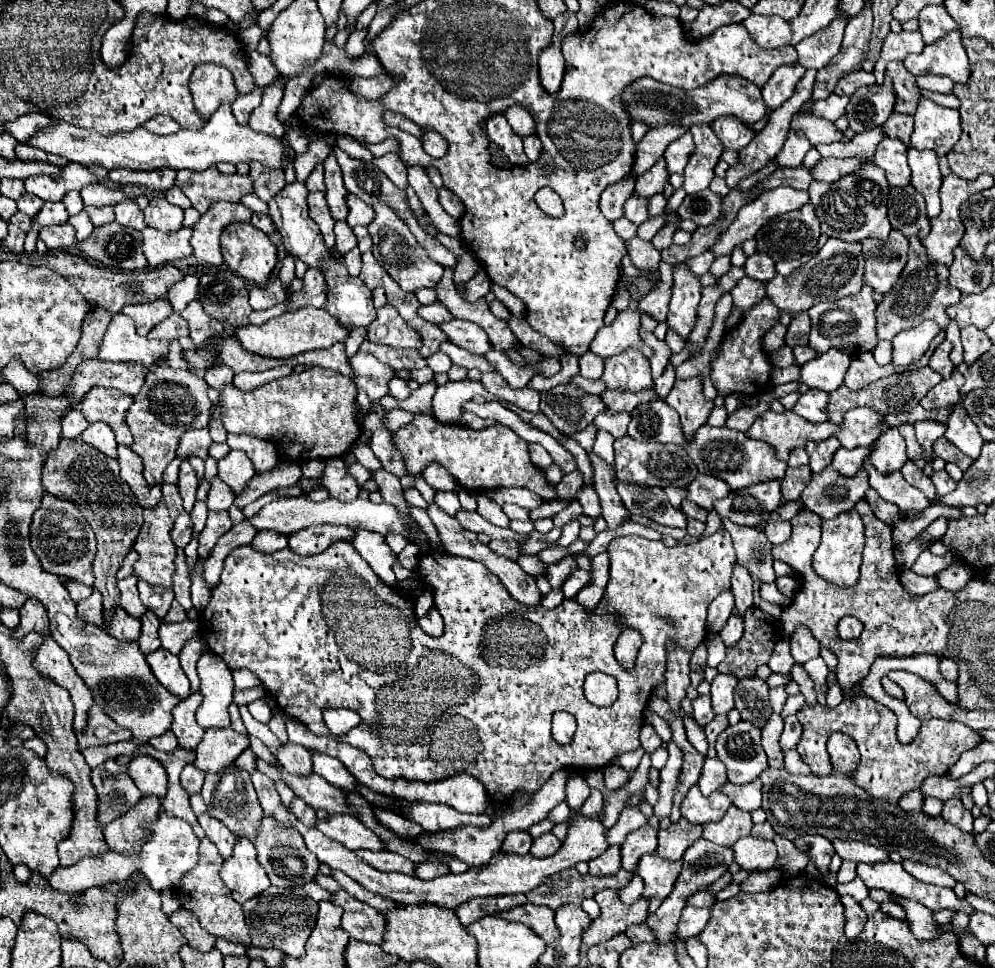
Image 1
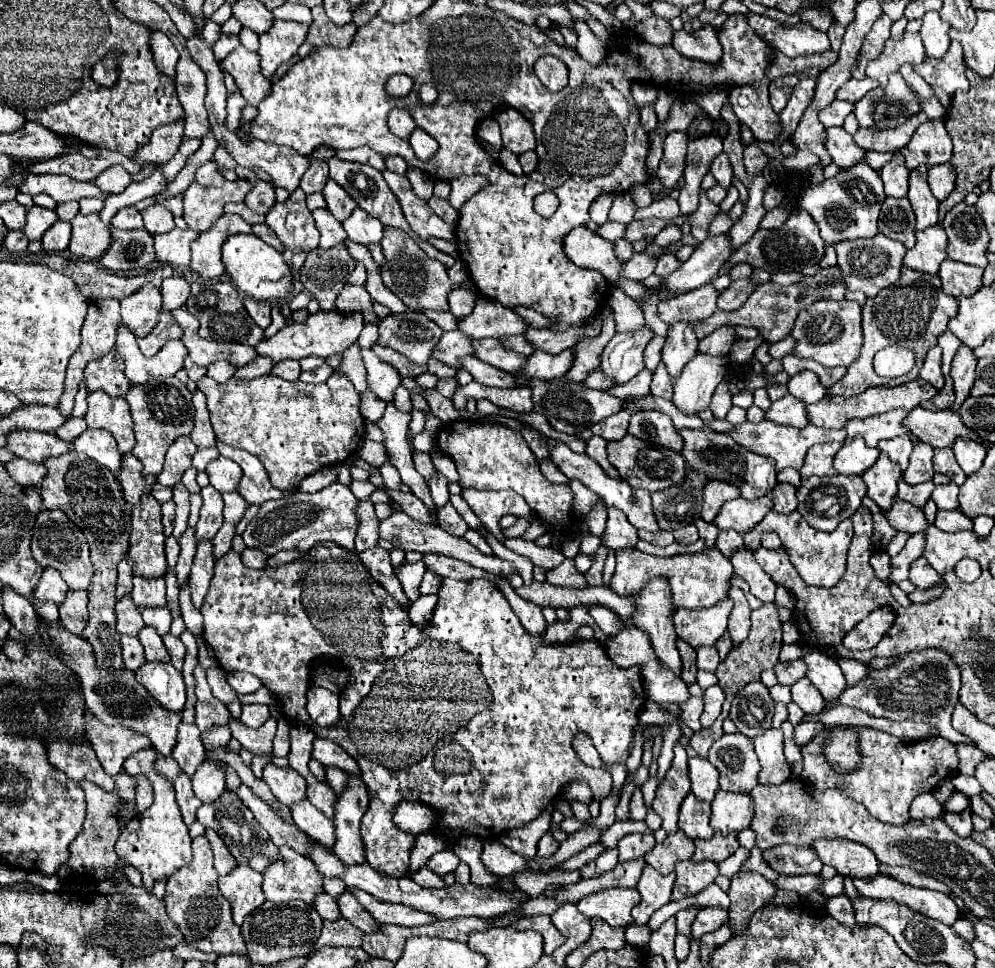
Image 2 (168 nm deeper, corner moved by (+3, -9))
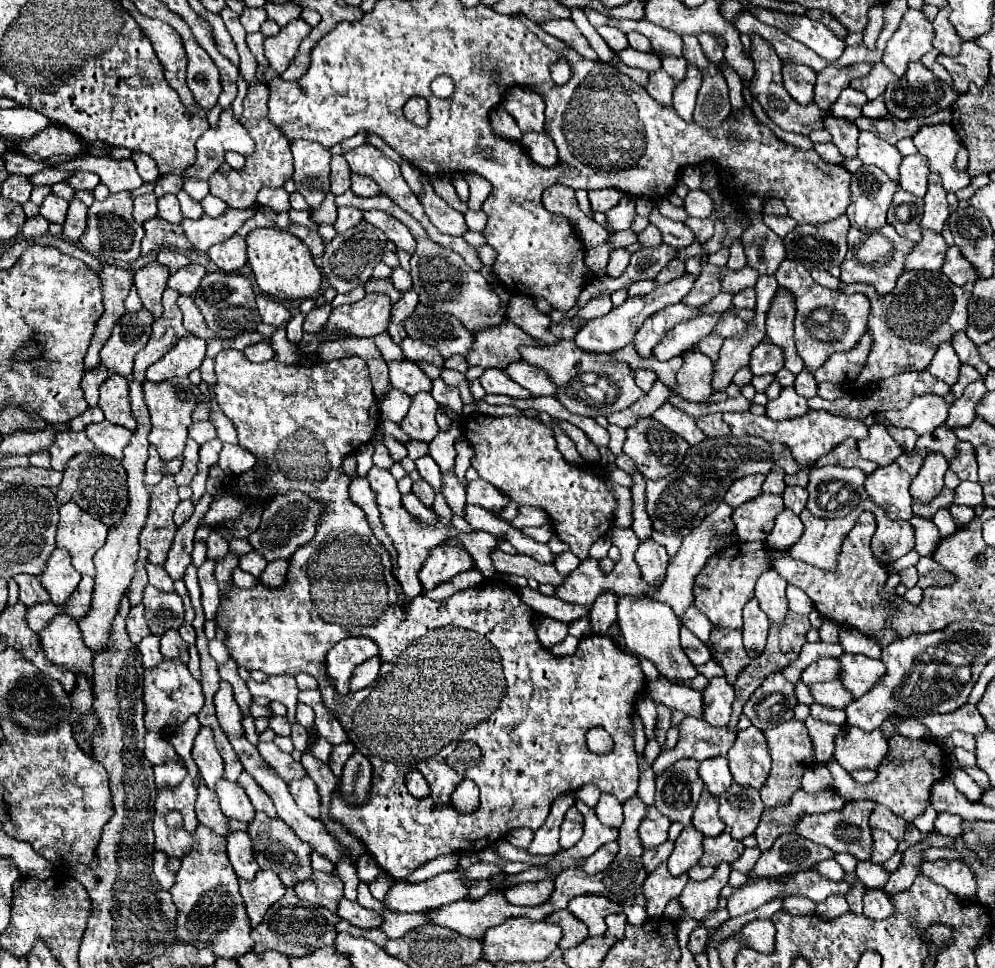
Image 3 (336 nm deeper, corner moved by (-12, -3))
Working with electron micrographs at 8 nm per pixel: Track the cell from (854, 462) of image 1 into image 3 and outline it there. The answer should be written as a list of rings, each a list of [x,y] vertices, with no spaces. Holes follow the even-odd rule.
[[[872,425],[866,439],[858,441],[860,455],[878,465],[892,463],[904,449],[890,437],[884,425]]]

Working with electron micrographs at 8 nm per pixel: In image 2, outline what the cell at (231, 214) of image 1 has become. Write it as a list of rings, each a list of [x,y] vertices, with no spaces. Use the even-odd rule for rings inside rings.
[[[221,215],[191,243],[191,269],[195,269],[203,279],[223,275],[225,267],[221,263],[221,245],[229,235],[237,233],[251,233],[251,225],[247,225],[241,215]]]

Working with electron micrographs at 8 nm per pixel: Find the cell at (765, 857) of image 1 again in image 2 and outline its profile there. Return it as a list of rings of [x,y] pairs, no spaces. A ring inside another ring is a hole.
[[[737,873],[731,877],[731,887],[727,891],[731,899],[729,917],[731,931],[739,933],[745,929],[749,917],[763,905],[767,905],[777,893],[777,885],[761,873]]]

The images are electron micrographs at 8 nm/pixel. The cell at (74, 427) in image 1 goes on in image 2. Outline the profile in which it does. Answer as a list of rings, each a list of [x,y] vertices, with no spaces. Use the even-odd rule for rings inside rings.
[[[71,417],[71,419],[67,419],[67,421],[55,431],[55,435],[61,437],[63,441],[67,441],[67,443],[73,443],[85,429],[87,429],[85,419],[81,419],[81,417]]]

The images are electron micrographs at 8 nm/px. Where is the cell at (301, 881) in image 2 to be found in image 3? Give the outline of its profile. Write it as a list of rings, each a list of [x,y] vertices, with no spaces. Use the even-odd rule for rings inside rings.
[[[314,871],[312,879],[294,885],[294,891],[300,899],[326,907],[336,915],[336,907],[342,899],[342,881],[334,873],[326,875],[326,873]]]

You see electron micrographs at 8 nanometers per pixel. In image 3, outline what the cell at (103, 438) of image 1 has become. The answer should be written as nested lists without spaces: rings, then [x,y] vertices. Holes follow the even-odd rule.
[[[104,419],[100,423],[88,425],[86,435],[96,445],[96,449],[100,449],[102,453],[106,453],[114,459],[122,459],[122,449],[128,445],[132,431]]]

